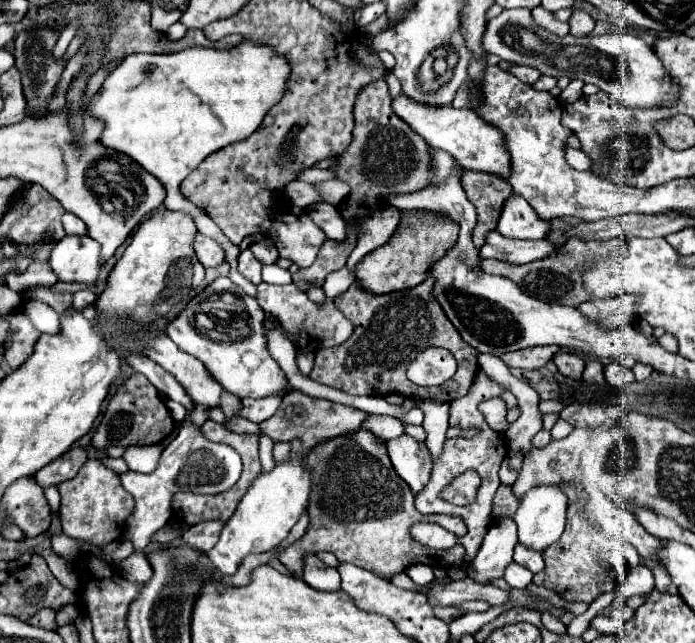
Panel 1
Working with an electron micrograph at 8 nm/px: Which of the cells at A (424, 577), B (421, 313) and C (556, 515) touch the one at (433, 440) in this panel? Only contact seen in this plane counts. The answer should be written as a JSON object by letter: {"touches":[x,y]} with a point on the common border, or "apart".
{"A":"apart","B":{"touches":[433,399]},"C":"apart"}

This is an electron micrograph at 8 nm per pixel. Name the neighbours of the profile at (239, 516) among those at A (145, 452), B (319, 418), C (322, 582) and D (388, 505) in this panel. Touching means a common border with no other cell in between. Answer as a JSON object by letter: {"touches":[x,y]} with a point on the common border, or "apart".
{"A":"apart","B":{"touches":[301,445]},"C":"apart","D":{"touches":[309,482]}}

